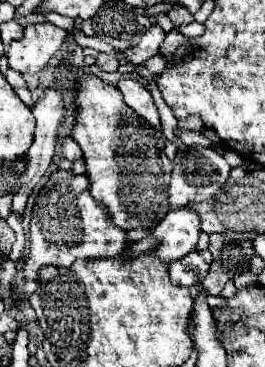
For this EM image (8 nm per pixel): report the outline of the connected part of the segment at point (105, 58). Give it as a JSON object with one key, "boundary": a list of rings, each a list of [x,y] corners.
{"boundary":[[[100,54],[96,58],[96,66],[104,72],[116,72],[118,70],[118,60],[114,56],[108,56],[108,54]]]}

